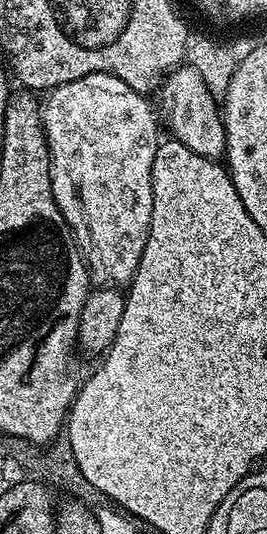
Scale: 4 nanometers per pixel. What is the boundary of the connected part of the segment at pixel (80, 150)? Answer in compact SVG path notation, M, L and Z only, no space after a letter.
M94 72L85 78L77 78L73 82L65 82L61 86L50 89L46 93L47 101L44 99L41 104L41 115L43 118L43 132L47 135L47 145L51 155L51 189L53 198L65 218L65 222L71 227L71 235L75 237L80 252L83 253L90 275L99 279L98 283L103 286L127 286L135 277L137 266L141 262L141 254L145 250L145 242L149 238L151 219L153 218L153 186L151 185L151 167L153 158L157 154L161 143L159 136L159 124L155 121L155 112L146 95L133 90L121 78L117 78L108 72Z

